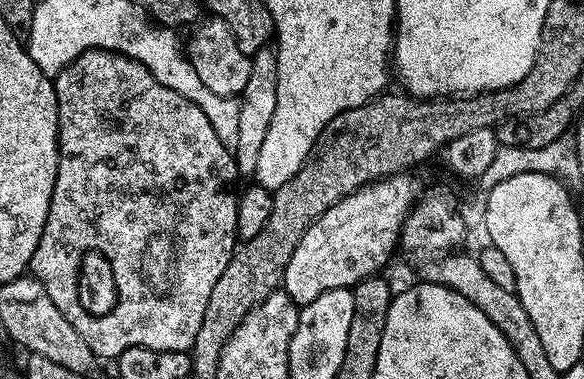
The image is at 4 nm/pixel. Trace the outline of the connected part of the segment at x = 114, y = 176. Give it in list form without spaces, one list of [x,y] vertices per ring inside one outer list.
[[[85,50],[73,62],[68,62],[56,76],[53,87],[57,93],[57,145],[59,147],[57,179],[51,196],[47,224],[43,224],[43,236],[39,236],[39,248],[35,248],[35,256],[29,262],[29,270],[32,277],[38,278],[45,290],[67,292],[67,296],[51,296],[55,308],[59,308],[59,312],[63,312],[63,316],[67,316],[67,321],[71,324],[71,328],[75,328],[75,332],[79,332],[79,336],[83,336],[83,340],[87,340],[87,344],[98,359],[109,358],[109,360],[117,359],[123,352],[127,352],[127,348],[132,346],[133,332],[129,332],[131,326],[129,326],[129,320],[125,316],[125,310],[119,308],[111,316],[105,316],[105,318],[87,316],[79,308],[75,292],[73,292],[75,290],[75,268],[63,266],[63,250],[77,250],[77,254],[83,252],[81,256],[99,256],[111,270],[115,304],[117,304],[117,288],[119,288],[119,284],[117,284],[117,278],[115,278],[115,262],[121,262],[121,260],[109,258],[109,254],[105,250],[109,250],[111,246],[121,246],[123,250],[117,250],[117,252],[119,254],[123,252],[123,258],[129,258],[129,250],[151,250],[151,246],[157,246],[157,260],[179,260],[181,258],[181,250],[183,250],[183,246],[181,246],[183,240],[181,240],[179,234],[215,234],[215,240],[219,236],[221,244],[223,244],[221,246],[223,248],[221,267],[225,268],[226,264],[231,260],[234,250],[239,245],[237,237],[238,195],[235,193],[238,189],[237,181],[239,181],[239,175],[237,173],[236,157],[222,144],[219,136],[215,136],[215,128],[211,128],[211,120],[207,120],[207,116],[203,116],[203,112],[198,106],[191,104],[191,100],[187,100],[187,96],[181,96],[174,87],[159,84],[159,80],[155,80],[153,73],[142,62],[138,62],[136,57],[130,55],[128,58],[126,54],[116,50]]]

